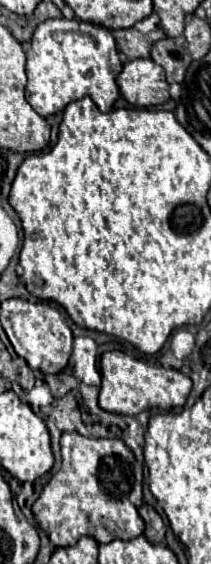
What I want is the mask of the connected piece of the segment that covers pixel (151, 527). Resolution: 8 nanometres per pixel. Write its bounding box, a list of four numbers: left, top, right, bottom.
[138,504,166,544]

